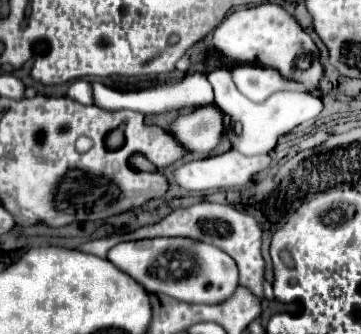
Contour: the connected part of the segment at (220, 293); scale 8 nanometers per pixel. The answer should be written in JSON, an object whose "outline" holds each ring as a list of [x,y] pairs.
{"outline":[[[154,238],[116,244],[108,252],[108,260],[148,292],[160,292],[180,302],[222,304],[238,288],[236,262],[224,250],[192,238]]]}

